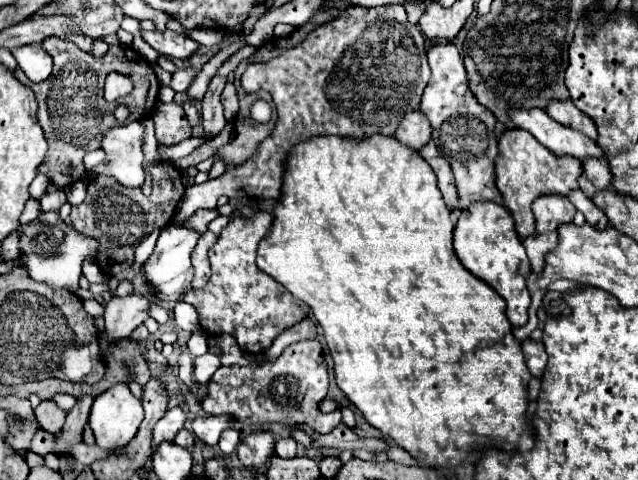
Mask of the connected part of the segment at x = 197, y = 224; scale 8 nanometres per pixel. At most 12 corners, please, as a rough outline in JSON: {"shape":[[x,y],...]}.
{"shape":[[199,210],[181,226],[203,234],[217,210]]}

